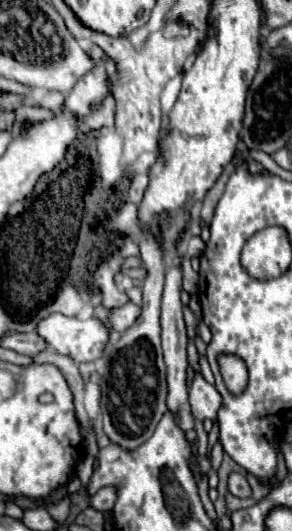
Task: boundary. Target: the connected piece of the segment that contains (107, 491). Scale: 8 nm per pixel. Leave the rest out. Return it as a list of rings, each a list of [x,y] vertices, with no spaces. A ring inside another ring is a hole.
[[[104,486],[92,496],[90,506],[94,506],[96,510],[104,510],[106,512],[106,510],[112,510],[114,502],[116,502],[116,488],[114,486]]]

